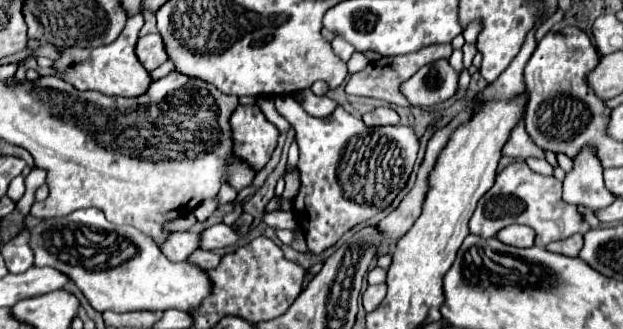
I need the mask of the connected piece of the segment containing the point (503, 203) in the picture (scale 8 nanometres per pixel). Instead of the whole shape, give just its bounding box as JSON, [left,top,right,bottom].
[468,162,590,246]

